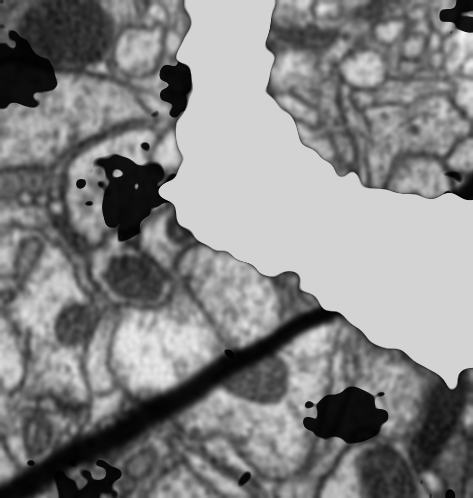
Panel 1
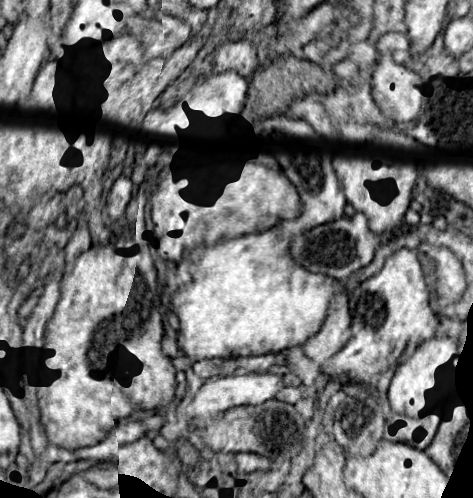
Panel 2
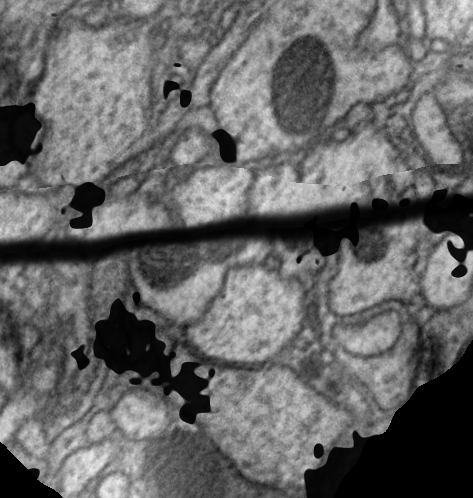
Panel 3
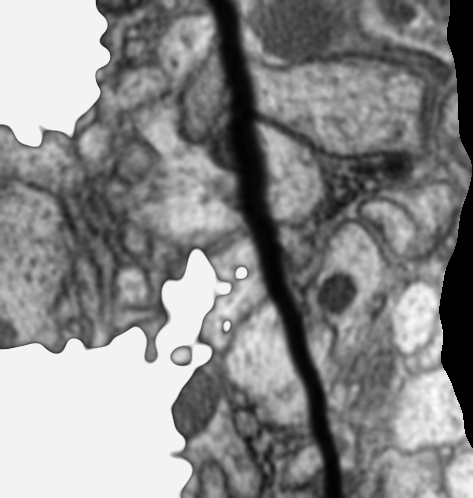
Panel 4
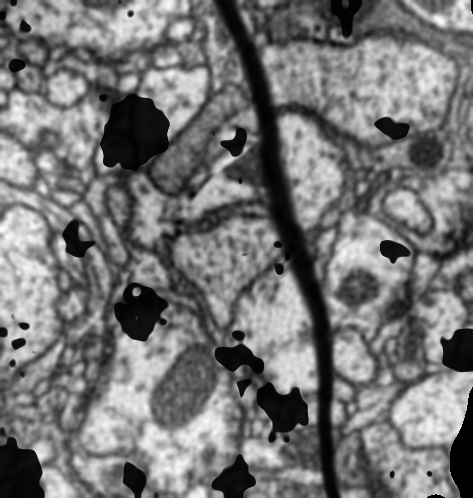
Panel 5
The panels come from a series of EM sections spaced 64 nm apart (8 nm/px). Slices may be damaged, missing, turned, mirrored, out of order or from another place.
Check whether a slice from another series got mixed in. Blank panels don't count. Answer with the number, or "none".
none

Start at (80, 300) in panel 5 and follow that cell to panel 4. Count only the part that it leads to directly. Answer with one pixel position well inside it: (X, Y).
(70, 308)

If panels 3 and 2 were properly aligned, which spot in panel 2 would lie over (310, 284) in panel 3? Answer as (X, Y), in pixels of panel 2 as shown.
(378, 239)

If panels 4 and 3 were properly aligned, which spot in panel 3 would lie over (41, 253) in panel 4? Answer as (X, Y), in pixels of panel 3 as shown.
(113, 126)

